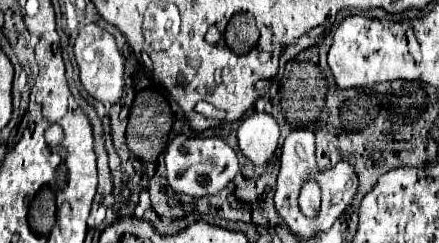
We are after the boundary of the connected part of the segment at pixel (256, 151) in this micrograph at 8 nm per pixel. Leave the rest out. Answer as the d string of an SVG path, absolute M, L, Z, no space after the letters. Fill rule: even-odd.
M251 114L237 132L241 154L255 166L271 162L279 140L279 122L271 114Z

